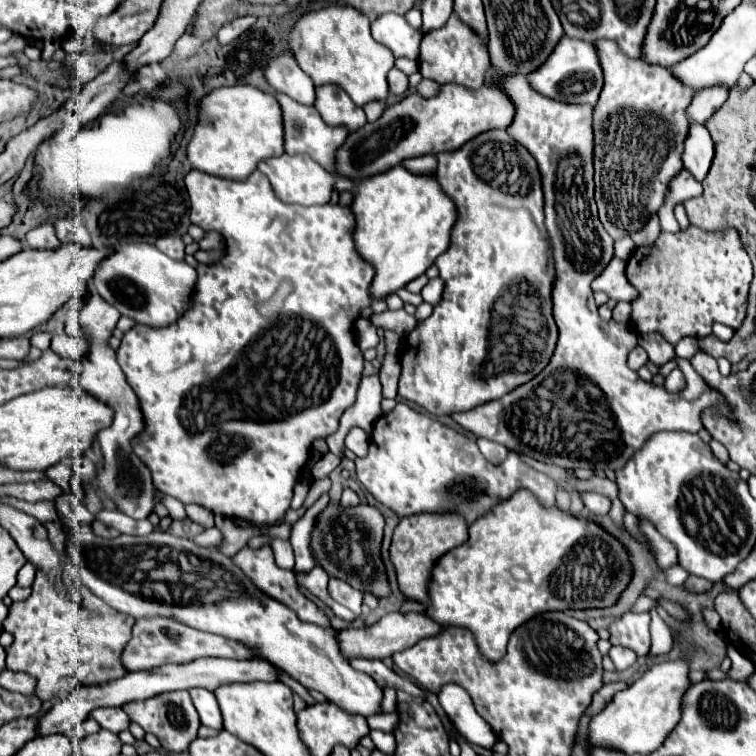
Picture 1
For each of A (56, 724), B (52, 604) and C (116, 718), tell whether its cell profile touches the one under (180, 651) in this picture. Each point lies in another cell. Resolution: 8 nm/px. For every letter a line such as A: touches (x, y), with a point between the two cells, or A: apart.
A: touches (189, 662)
B: touches (124, 646)
C: apart

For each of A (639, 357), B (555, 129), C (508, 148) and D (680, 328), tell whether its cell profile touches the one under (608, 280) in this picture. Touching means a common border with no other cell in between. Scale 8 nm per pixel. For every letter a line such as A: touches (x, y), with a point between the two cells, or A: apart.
A: apart
B: touches (598, 275)
C: apart
D: touches (630, 282)

